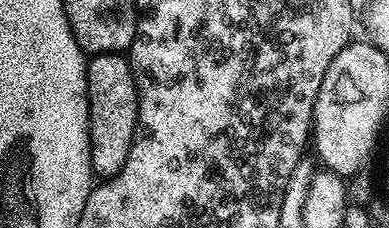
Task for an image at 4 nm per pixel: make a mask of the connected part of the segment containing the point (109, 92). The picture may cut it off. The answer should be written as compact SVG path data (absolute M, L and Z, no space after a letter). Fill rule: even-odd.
M96 53L86 62L86 98L88 99L88 111L90 112L90 168L93 176L98 179L114 177L124 167L124 163L130 154L130 148L134 142L134 134L138 132L138 88L134 82L134 72L129 60L122 53Z

